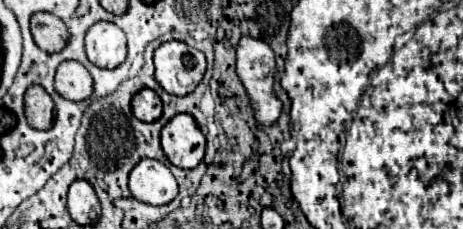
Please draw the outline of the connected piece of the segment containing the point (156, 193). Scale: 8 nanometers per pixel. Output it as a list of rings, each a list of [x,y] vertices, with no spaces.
[[[144,158],[130,172],[130,192],[136,200],[152,206],[162,206],[178,196],[178,182],[174,174],[158,160]]]

